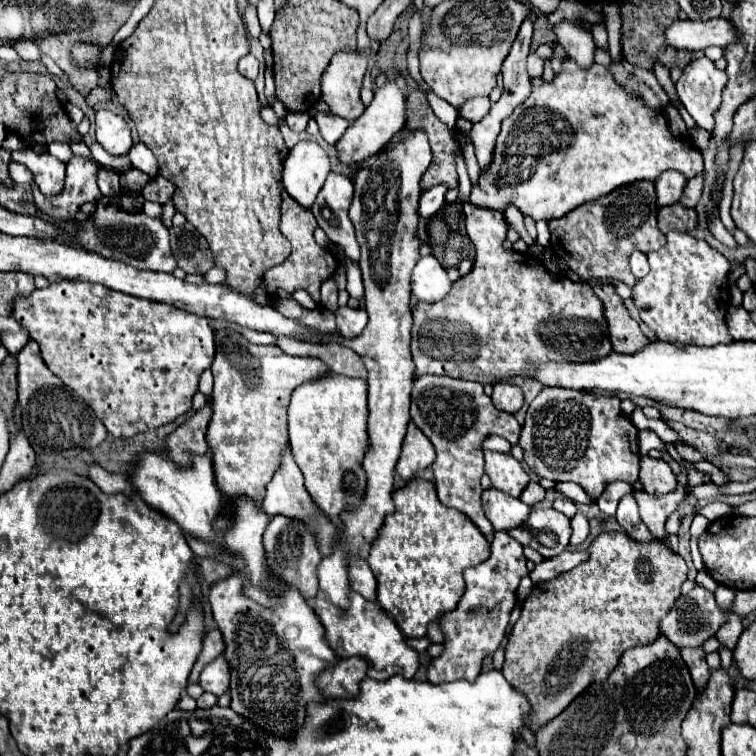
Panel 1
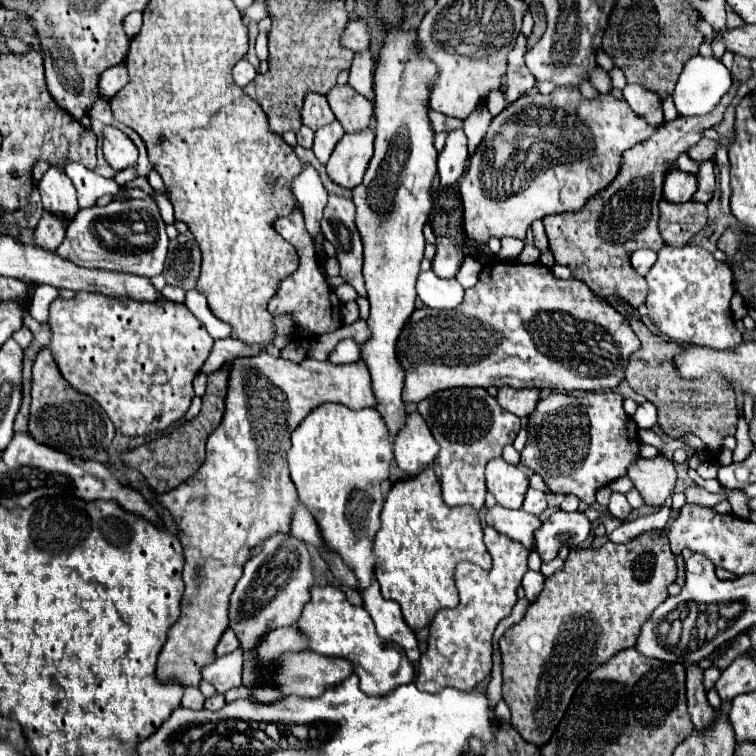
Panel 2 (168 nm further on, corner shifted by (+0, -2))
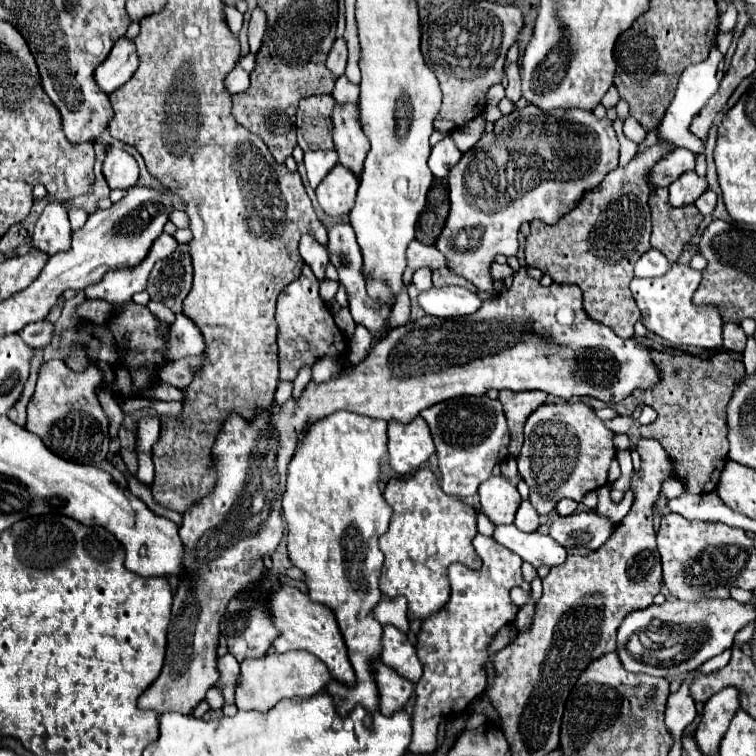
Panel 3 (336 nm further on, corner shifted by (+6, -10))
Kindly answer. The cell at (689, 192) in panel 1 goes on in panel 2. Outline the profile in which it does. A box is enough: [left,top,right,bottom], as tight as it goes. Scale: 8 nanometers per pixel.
[693,161,715,203]

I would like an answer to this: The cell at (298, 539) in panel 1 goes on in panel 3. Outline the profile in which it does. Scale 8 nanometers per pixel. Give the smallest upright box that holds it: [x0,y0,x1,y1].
[221,571,281,659]

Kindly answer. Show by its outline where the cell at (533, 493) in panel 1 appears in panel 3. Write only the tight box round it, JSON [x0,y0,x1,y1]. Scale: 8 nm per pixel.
[515,501,541,531]

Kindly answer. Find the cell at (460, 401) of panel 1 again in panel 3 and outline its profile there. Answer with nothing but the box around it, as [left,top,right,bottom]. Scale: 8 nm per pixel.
[421,395,511,501]

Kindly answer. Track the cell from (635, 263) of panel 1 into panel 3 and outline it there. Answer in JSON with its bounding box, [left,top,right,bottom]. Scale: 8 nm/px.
[635,249,671,277]

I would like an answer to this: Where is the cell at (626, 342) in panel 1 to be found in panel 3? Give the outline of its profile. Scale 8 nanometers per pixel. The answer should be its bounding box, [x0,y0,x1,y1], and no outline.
[633,349,745,493]

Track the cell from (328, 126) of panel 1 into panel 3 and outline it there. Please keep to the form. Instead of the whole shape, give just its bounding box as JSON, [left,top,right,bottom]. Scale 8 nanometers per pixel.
[305,149,337,189]

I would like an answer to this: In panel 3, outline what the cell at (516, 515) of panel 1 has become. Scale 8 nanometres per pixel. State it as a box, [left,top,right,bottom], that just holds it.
[493,525,567,567]

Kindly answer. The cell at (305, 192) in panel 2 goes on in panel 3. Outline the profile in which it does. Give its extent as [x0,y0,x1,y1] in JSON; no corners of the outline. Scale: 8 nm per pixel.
[299,235,329,281]

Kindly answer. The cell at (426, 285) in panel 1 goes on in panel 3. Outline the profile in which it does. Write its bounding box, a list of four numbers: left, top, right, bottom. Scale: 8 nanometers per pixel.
[417,285,483,317]

